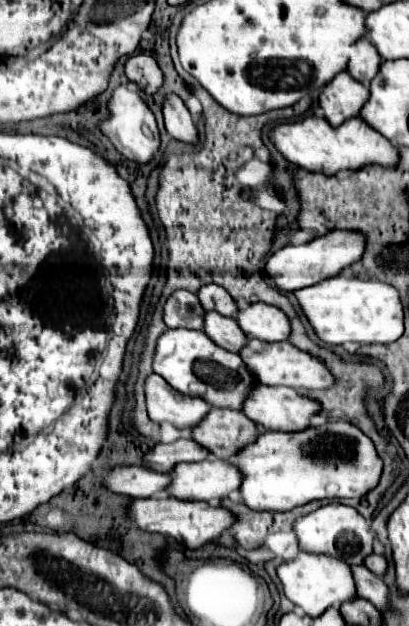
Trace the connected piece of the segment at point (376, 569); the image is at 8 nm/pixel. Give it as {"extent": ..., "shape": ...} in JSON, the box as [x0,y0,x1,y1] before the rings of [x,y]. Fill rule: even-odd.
{"extent":[363,552,387,576],"shape":[[[371,552],[369,556],[365,556],[365,562],[363,562],[373,574],[377,574],[377,576],[383,576],[385,574],[385,570],[387,570],[387,560],[381,556],[381,554],[375,554],[375,552]]]}

